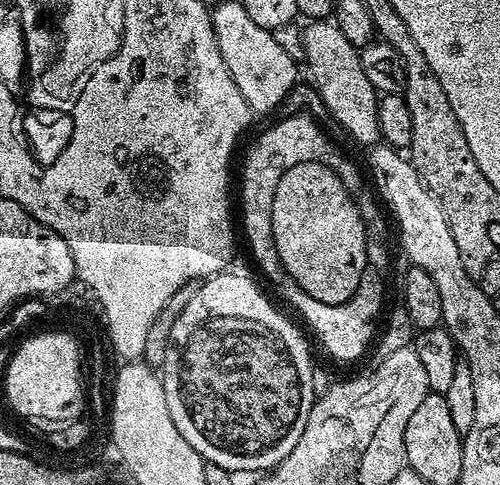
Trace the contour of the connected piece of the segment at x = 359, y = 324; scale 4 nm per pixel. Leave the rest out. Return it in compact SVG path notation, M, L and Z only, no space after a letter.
M303 113L294 117L277 119L270 129L265 129L253 141L253 146L245 153L245 162L241 165L241 213L239 209L239 225L245 228L245 241L249 244L249 253L261 273L277 288L277 293L285 301L297 305L297 313L309 324L308 332L317 336L317 341L337 361L357 361L365 352L370 352L371 342L377 329L377 316L381 313L381 304L385 301L385 285L381 282L382 274L366 271L359 279L359 287L347 303L328 305L319 303L319 299L311 299L291 275L283 267L279 259L279 251L275 251L273 242L273 224L271 223L271 207L275 199L275 187L279 179L291 167L304 161L318 161L328 169L340 172L343 187L349 193L361 193L361 182L366 179L363 169L353 165L353 161L320 129L314 118Z

